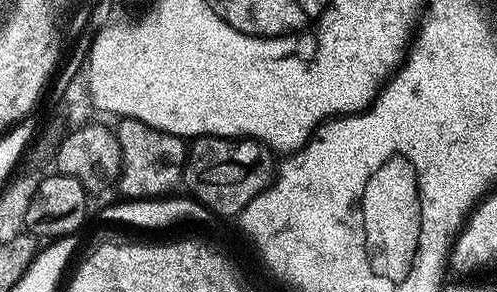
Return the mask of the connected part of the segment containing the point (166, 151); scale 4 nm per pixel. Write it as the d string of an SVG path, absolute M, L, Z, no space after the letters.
M123 118L118 124L119 128L114 129L114 134L121 146L123 168L119 171L117 188L124 192L122 195L133 200L144 200L174 193L174 188L180 187L183 168L187 165L189 148L184 137L162 132L140 120Z

